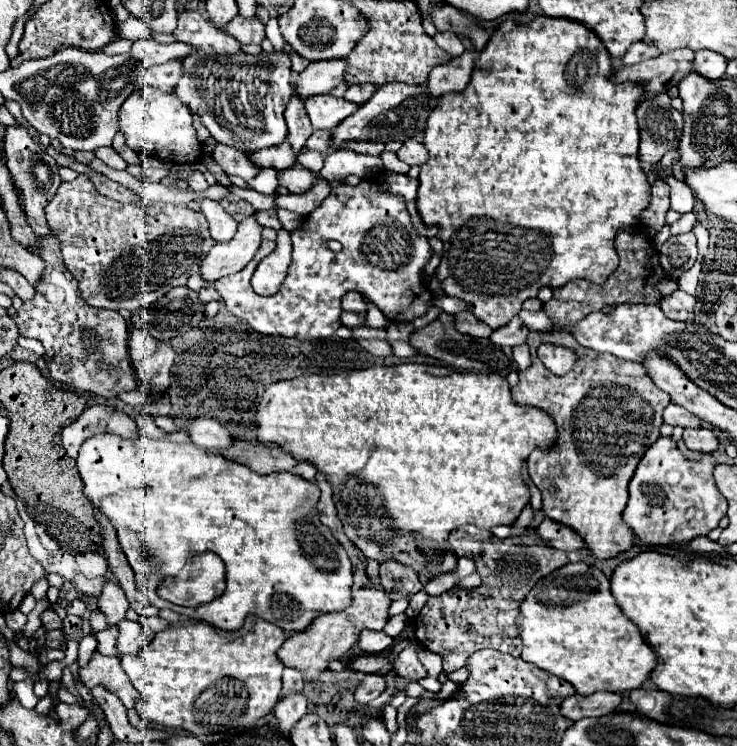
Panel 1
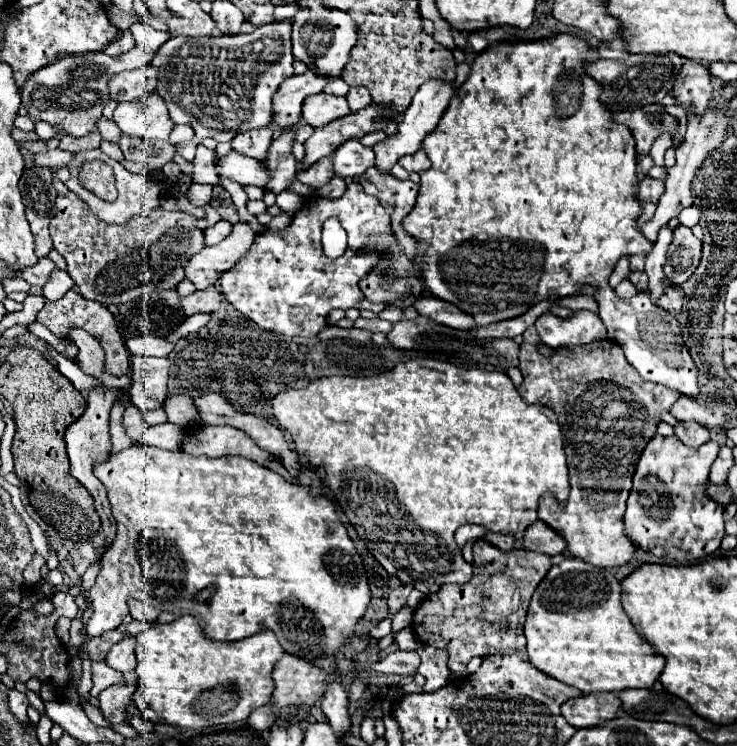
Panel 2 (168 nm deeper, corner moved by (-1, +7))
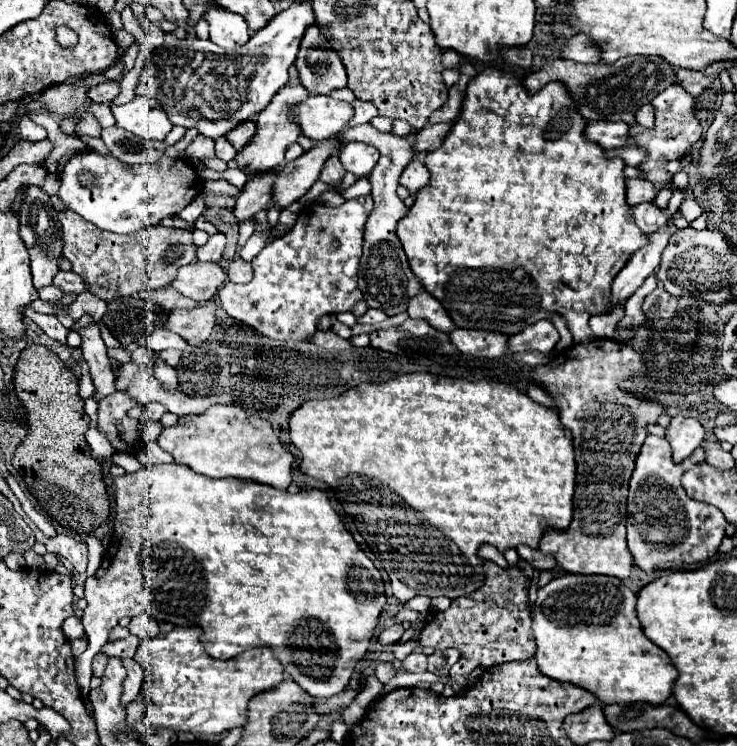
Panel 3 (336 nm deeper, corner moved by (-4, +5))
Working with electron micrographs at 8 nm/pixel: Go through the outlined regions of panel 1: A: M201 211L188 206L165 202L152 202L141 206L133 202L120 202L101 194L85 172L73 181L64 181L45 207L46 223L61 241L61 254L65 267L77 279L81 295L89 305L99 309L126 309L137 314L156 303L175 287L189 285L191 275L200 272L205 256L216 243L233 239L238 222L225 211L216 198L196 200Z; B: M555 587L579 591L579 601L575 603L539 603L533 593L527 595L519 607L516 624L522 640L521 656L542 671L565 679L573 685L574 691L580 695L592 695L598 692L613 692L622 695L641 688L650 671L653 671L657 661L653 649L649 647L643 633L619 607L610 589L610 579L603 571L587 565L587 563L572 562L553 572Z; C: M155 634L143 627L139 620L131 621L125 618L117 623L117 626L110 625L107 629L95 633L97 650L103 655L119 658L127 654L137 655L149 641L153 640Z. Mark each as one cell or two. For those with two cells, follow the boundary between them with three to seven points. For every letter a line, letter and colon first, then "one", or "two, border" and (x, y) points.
A: two, border (200, 211), (208, 223), (208, 231), (216, 242)
B: one
C: two, border (117, 626), (116, 649), (118, 655)

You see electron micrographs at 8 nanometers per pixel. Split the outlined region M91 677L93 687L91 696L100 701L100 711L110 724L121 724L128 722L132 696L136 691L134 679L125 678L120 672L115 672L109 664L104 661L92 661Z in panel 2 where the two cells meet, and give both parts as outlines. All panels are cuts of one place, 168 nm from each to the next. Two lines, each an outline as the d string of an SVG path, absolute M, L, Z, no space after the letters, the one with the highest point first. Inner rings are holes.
M92 661L91 677L93 687L90 694L95 697L98 697L100 692L105 690L105 688L123 683L123 681L127 680L125 676L120 674L120 672L115 672L115 670L110 668L109 664L105 664L104 661Z
M131 679L131 682L129 680L105 688L97 697L100 701L100 711L112 725L128 722L127 716L130 714L132 696L137 687L134 679Z

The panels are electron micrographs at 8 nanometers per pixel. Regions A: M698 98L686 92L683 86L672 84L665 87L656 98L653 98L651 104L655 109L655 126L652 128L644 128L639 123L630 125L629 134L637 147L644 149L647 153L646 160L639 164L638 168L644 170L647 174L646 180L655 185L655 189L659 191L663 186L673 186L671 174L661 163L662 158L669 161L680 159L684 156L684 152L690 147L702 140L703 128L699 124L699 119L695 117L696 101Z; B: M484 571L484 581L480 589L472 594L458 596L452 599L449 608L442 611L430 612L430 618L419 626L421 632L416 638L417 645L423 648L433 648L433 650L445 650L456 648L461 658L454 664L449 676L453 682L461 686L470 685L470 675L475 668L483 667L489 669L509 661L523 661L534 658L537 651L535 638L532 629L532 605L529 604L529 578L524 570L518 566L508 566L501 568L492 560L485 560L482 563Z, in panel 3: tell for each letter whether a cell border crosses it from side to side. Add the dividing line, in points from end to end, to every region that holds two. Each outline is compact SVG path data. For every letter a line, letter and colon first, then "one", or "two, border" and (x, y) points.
A: one
B: one

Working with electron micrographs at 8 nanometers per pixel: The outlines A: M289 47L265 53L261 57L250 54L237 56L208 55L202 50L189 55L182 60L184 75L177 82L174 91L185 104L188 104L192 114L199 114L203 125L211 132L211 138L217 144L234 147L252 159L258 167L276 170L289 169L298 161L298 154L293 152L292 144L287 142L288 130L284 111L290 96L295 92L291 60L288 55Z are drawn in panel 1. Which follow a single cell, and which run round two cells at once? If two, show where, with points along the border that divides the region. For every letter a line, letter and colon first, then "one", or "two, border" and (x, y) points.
A: two, border (285, 140), (274, 146), (255, 150), (249, 154)

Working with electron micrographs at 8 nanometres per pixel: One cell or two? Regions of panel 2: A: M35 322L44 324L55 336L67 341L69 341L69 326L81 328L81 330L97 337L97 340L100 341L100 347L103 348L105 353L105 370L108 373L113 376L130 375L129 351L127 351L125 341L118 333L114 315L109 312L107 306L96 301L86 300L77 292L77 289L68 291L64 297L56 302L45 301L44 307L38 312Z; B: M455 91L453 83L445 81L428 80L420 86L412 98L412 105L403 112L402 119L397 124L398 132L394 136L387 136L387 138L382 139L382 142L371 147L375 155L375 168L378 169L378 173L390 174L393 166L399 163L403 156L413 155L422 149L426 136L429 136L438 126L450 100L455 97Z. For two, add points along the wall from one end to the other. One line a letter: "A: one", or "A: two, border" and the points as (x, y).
A: one
B: one

